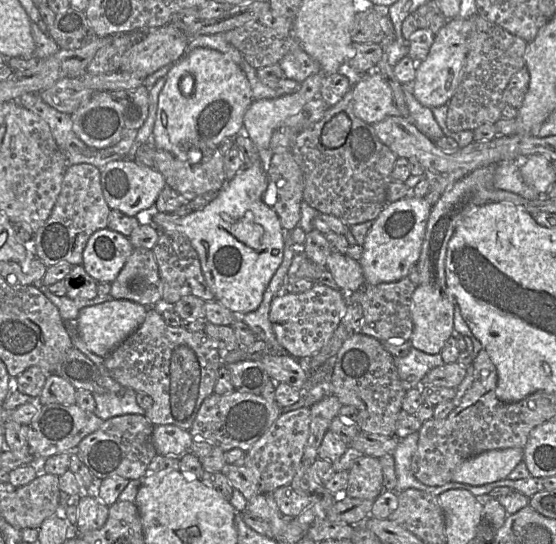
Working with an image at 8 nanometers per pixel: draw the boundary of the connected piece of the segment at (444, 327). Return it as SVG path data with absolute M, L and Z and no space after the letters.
M488 165L473 170L463 178L456 181L448 190L442 193L436 204L431 208L431 212L426 225L420 257L417 262L420 274L420 282L412 294L410 307L413 329L409 341L415 349L420 350L426 354L440 354L446 341L449 339L449 337L451 337L451 334L454 331L453 304L455 304L455 298L449 293L445 281L445 258L448 241L452 237L455 228L463 218L468 216L473 211L473 209L477 209L479 206L489 203L489 191L498 190L493 189L492 186L495 168L496 165Z

